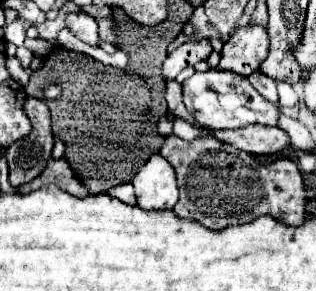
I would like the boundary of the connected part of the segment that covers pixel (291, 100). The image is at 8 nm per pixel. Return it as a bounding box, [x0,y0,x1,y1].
[278,84,298,106]

